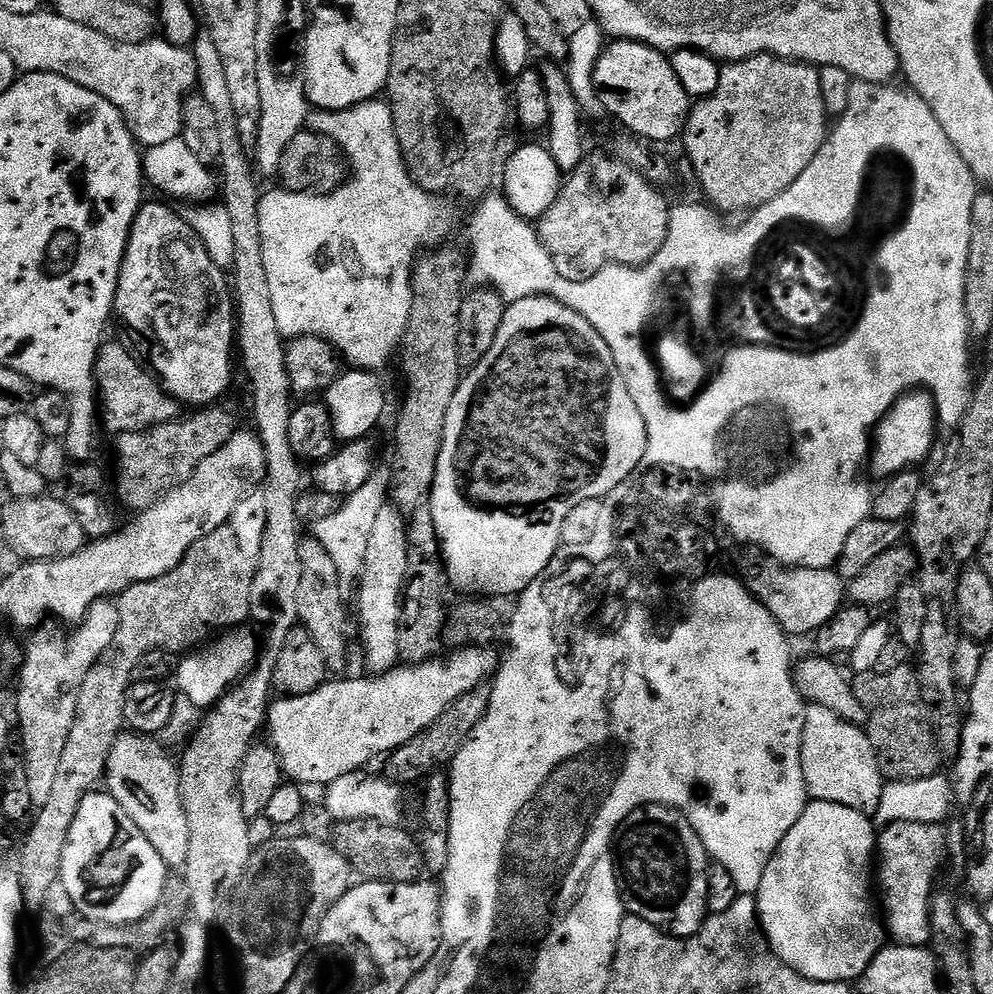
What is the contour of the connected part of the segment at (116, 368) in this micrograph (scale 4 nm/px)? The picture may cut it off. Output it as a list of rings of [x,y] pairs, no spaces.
[[[101,343],[94,373],[98,389],[98,404],[102,409],[102,424],[105,424],[112,434],[119,434],[142,432],[177,419],[182,412],[180,401],[169,396],[161,388],[155,376],[123,343],[120,343],[121,345],[108,343]]]

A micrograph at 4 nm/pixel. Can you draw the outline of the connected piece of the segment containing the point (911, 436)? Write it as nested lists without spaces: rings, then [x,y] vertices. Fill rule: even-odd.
[[[912,390],[900,397],[887,416],[874,429],[874,443],[870,448],[870,468],[883,478],[891,478],[898,472],[915,469],[932,452],[936,440],[938,413],[929,393]]]

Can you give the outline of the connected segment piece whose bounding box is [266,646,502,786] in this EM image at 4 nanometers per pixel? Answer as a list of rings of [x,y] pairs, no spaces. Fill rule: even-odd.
[[[460,646],[453,652],[449,660],[433,658],[389,672],[363,674],[357,680],[332,678],[314,694],[273,699],[266,736],[268,732],[285,777],[300,786],[327,786],[343,775],[361,771],[375,756],[387,757],[422,734],[462,694],[487,685],[502,663],[495,647]]]

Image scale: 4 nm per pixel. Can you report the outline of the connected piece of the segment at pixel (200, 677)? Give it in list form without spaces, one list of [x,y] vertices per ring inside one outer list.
[[[240,626],[235,630],[225,631],[203,650],[189,651],[177,663],[174,684],[181,697],[184,695],[194,707],[207,710],[218,703],[252,671],[258,660],[256,636],[252,632],[247,632],[246,629],[247,627]]]

